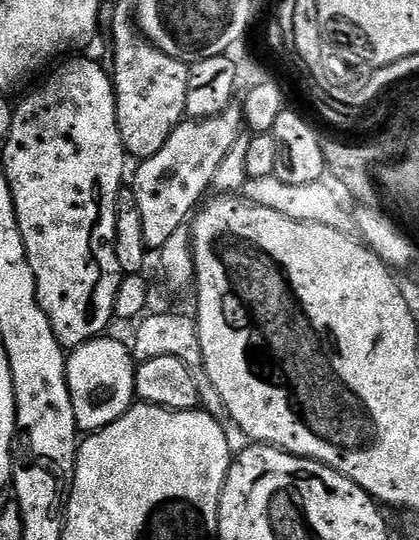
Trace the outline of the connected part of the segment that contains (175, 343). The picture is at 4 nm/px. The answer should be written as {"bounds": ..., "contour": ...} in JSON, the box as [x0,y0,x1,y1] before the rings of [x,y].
{"bounds":[130,313,252,455],"contour":[[[150,313],[141,318],[135,328],[137,329],[134,341],[132,340],[130,345],[135,362],[144,363],[148,359],[168,357],[180,359],[188,367],[193,383],[196,384],[199,406],[203,412],[212,415],[222,425],[231,454],[237,455],[244,452],[252,443],[251,439],[238,424],[232,422],[231,413],[224,406],[220,393],[216,391],[216,387],[212,387],[212,381],[208,379],[206,369],[203,367],[203,351],[200,350],[197,322],[191,316],[189,318],[178,313],[158,313],[156,315]]]}

